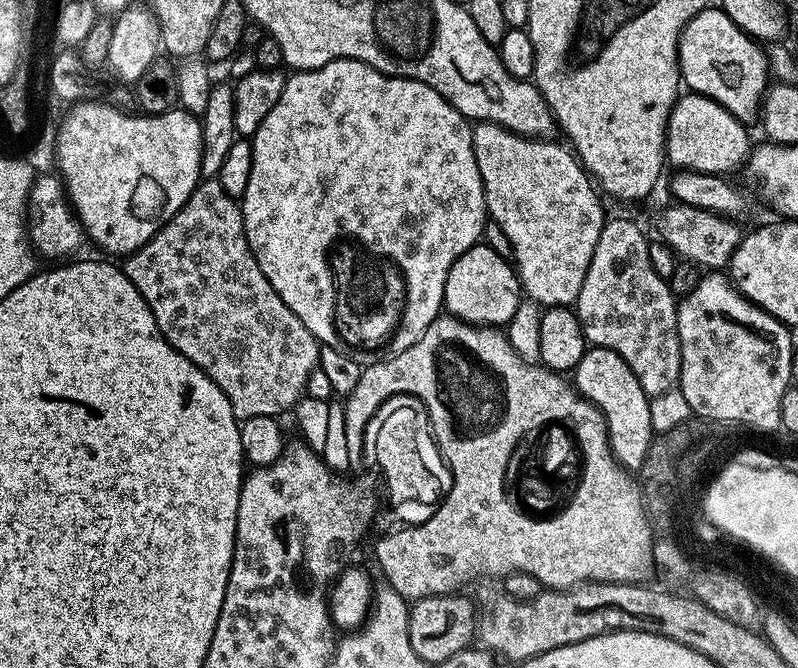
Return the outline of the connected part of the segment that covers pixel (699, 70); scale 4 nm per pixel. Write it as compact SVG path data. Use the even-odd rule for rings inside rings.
M703 8L698 15L690 18L690 22L686 22L680 35L678 58L683 87L689 93L709 96L713 100L716 92L724 92L724 84L732 84L732 76L740 76L740 56L756 56L759 46L724 13L723 8Z

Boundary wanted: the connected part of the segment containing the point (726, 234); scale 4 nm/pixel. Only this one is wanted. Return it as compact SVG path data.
M679 202L669 205L656 218L657 237L681 259L696 262L706 267L706 270L725 269L743 238L743 229L739 228L741 225L728 217L702 210L701 207Z

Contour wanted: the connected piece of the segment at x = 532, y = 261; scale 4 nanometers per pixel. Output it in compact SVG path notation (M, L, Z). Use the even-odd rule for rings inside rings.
M477 123L472 130L472 141L478 174L482 174L488 215L509 239L511 259L520 278L523 295L541 306L575 305L584 288L588 267L591 264L593 267L597 259L594 246L598 246L598 234L602 234L606 219L604 208L600 205L601 197L583 164L563 143L555 144L555 139L519 136L501 124Z

